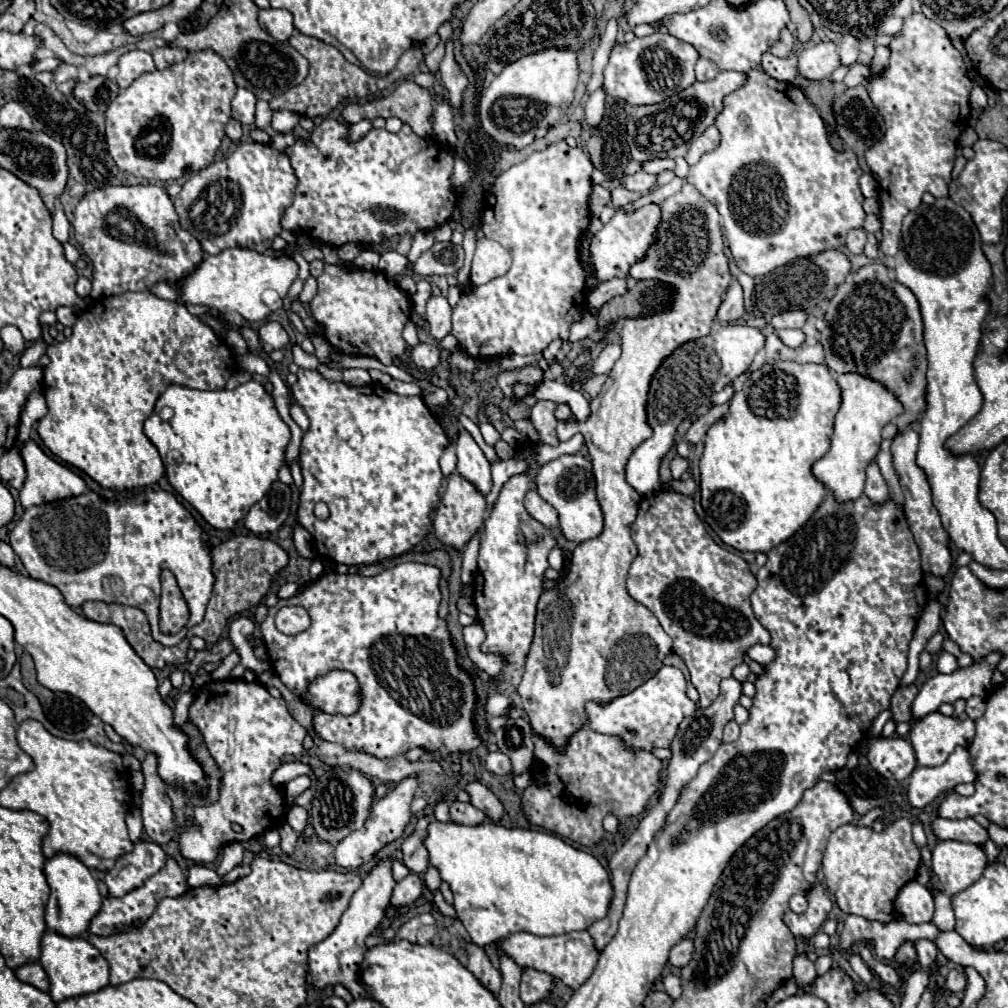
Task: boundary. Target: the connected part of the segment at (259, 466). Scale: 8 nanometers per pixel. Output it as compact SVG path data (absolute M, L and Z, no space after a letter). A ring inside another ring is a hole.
M258 380L240 384L234 390L216 392L170 384L166 392L158 398L152 416L144 422L144 434L160 452L172 488L186 502L190 502L210 526L218 530L232 530L248 514L248 510L268 492L272 482L278 480L278 470L284 464L284 450L290 442L290 428L278 416L272 396ZM164 406L174 410L174 416L166 422L160 418L160 410Z

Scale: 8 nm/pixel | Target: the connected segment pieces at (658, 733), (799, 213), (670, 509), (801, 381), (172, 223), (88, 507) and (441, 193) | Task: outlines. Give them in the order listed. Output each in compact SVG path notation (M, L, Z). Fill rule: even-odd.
M662 666L648 682L634 692L612 700L606 706L596 702L586 704L588 728L608 736L620 736L630 750L668 748L678 732L678 724L696 712L696 704L686 696L686 680L678 668Z
M760 66L746 74L748 82L724 98L724 110L716 116L714 126L720 130L720 144L704 154L698 164L690 166L686 180L718 208L726 242L738 270L760 278L796 258L842 248L846 234L854 228L862 228L866 214L862 210L864 196L858 184L862 168L858 166L856 154L848 148L834 150L830 146L824 120L816 106L804 98L800 88L772 78Z
M660 490L642 500L638 516L632 524L632 540L638 546L638 556L634 558L628 574L628 594L660 620L662 628L674 642L674 654L678 654L690 670L692 684L700 694L698 706L708 708L720 694L720 682L732 674L736 664L742 662L744 652L754 644L770 642L768 630L762 628L750 608L750 594L756 588L756 578L738 554L718 546L712 540L694 512L694 500L672 490Z
M772 362L752 372L732 396L728 414L710 426L700 458L700 492L708 526L720 540L740 552L768 552L788 540L816 512L826 486L812 474L812 464L830 448L834 416L840 408L840 386L826 366Z
M156 184L138 186L104 186L86 194L74 210L74 236L84 254L92 262L92 298L114 296L126 291L150 290L158 282L172 282L172 278L184 278L196 262L204 260L204 250L192 234L188 234L174 210L168 192Z
M86 492L76 498L32 506L10 532L10 544L20 556L26 572L32 578L56 586L68 606L78 608L88 600L138 606L148 616L154 640L164 646L180 644L186 632L204 620L214 584L210 548L192 514L170 492L144 492L116 502L102 502L98 494ZM166 568L176 574L178 586L190 608L190 622L176 636L164 636L158 630L160 574ZM110 576L122 582L122 592L108 594L104 590L102 578ZM140 586L150 590L146 600L134 596Z
M324 118L314 128L312 136L298 136L284 154L290 158L298 186L294 202L284 210L280 224L294 234L308 234L318 242L332 246L342 246L346 242L372 246L406 232L414 234L418 230L434 230L450 218L456 204L456 194L448 180L454 166L450 148L436 140L432 142L416 136L406 124L398 134L390 134L386 128L372 128L364 138L352 142L346 124L340 124L334 118Z

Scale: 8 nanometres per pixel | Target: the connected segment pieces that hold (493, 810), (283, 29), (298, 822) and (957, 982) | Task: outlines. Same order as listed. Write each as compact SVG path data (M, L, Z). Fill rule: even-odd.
M470 782L466 786L466 792L470 794L470 804L480 808L488 818L492 818L494 822L500 820L500 816L504 814L504 808L500 804L500 800L492 794L490 788L486 788L484 784L480 782Z
M268 8L268 10L260 10L260 26L264 26L278 42L286 42L292 32L292 14L288 10L276 10L276 8Z
M292 806L290 808L290 812L288 812L288 824L296 830L296 832L302 832L304 830L304 826L306 826L306 820L308 820L308 816L306 816L306 810L302 808L302 806Z
M960 968L950 970L950 974L946 978L946 990L950 990L950 992L962 992L966 988L966 984L968 984L968 978L966 978L966 974Z

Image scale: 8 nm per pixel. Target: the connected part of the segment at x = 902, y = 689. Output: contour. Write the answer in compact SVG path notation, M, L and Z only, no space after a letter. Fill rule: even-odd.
M914 684L910 686L898 686L898 690L892 696L890 702L890 712L894 722L908 722L910 720L910 704L914 702L918 694L918 688Z

